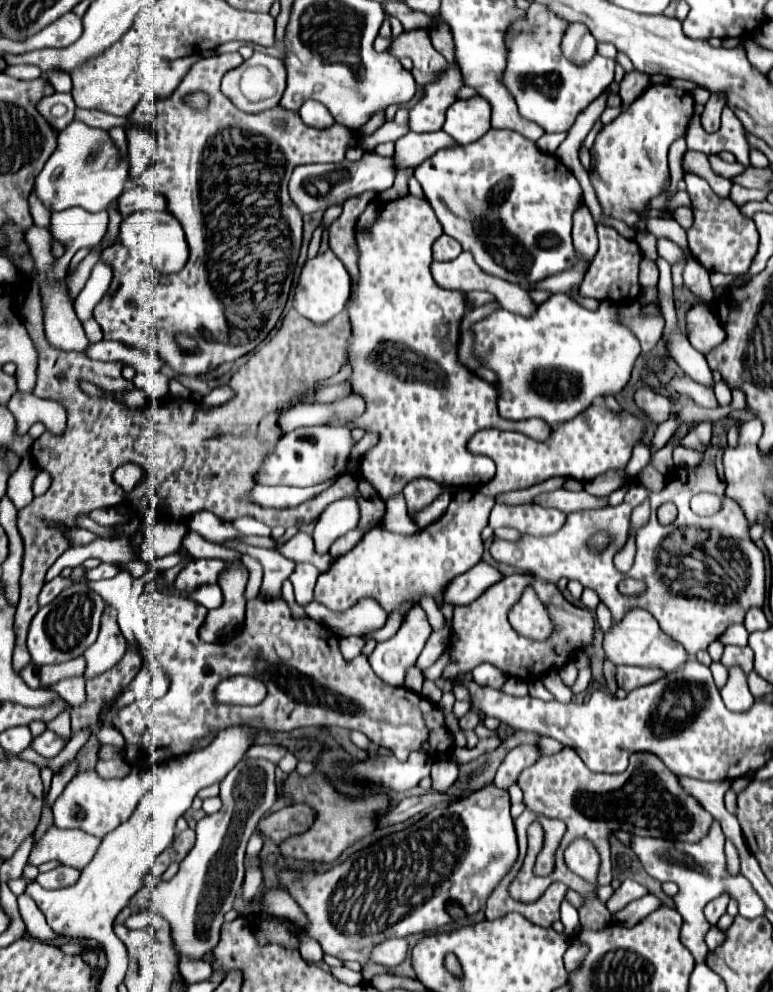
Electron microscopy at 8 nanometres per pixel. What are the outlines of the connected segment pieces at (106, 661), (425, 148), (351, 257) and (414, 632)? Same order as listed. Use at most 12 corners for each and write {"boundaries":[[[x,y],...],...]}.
{"boundaries":[[[104,612],[98,640],[84,652],[84,676],[106,672],[126,652],[116,620]],[[444,130],[396,140],[396,168],[418,166],[460,146]],[[378,192],[344,202],[330,224],[330,248],[358,282],[354,226]],[[420,606],[368,656],[372,670],[404,686],[406,668],[432,628]]]}

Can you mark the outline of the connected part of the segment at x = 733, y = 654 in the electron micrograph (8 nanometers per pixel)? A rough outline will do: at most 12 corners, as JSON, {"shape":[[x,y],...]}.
{"shape":[[727,645],[722,655],[728,668],[742,666],[744,674],[752,672],[752,650]]}

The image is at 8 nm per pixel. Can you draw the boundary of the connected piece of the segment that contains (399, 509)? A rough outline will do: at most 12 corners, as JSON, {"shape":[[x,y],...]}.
{"shape":[[402,492],[386,500],[382,526],[398,534],[416,534]]}

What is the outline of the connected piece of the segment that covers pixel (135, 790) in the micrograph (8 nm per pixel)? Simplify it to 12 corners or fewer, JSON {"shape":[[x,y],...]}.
{"shape":[[150,770],[68,782],[54,824],[104,838],[154,784]]}

